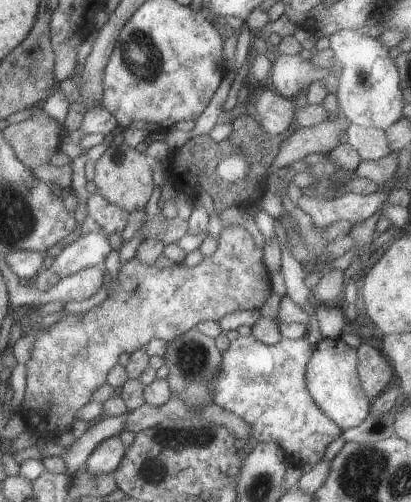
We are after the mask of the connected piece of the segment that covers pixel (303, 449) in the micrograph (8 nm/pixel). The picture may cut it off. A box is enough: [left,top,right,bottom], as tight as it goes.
[207,335,342,465]

